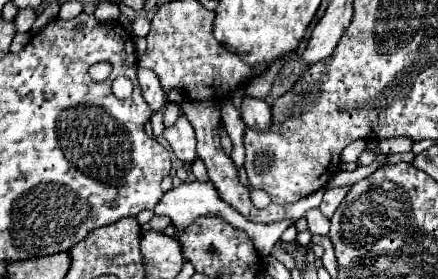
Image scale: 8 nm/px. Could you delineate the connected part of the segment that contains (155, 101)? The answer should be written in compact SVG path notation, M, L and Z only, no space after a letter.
M138 69L138 83L142 87L142 95L144 95L144 101L150 105L150 109L156 113L160 111L168 99L164 95L164 89L156 77L156 73L152 73L150 69Z

